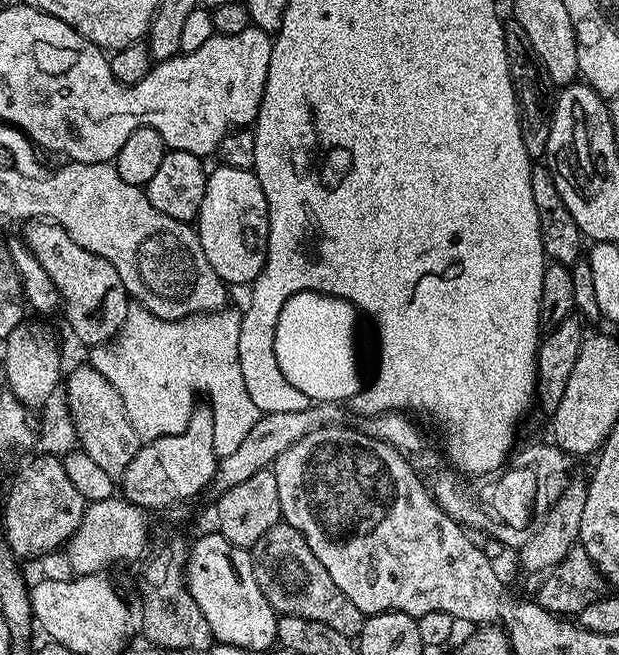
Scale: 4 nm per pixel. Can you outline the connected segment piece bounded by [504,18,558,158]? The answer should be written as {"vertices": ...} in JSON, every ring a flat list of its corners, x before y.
{"vertices":[[508,18,504,20,504,37,506,38,506,54,510,66,510,78,516,95,516,105,520,111,520,129,522,130,522,146,526,146,526,154,533,158,546,157,546,146,550,142,550,126,556,109,557,85,548,77,543,62,538,58,538,50,526,35,526,30,518,26,518,22]]}

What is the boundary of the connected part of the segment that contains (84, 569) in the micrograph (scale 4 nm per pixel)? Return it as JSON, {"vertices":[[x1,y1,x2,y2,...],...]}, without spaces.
{"vertices":[[123,498,89,503,84,510,84,521,66,545,71,571,78,576,94,576,107,573,107,568,115,564,139,561,150,544,150,527,144,516,147,516,145,509]]}

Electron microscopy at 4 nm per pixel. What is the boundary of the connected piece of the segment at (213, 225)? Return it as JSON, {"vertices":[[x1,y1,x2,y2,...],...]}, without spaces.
{"vertices":[[220,164,208,172,206,194,202,194,200,215,194,221,196,233,200,235,206,259,214,266,214,274,222,278,225,285,251,285,264,269,268,249,268,207,262,182,258,182,251,168,238,170,234,166]]}

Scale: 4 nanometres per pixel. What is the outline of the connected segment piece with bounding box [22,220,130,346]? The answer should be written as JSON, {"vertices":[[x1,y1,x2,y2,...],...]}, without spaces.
{"vertices":[[29,220,23,225,22,239,24,245,32,251,34,258,42,262,42,270,50,274,50,282,58,290,62,301,62,313,68,319,68,328,87,346,103,346,109,343,118,333,130,307,130,297,118,270,106,258,90,254,66,230,57,224]]}

